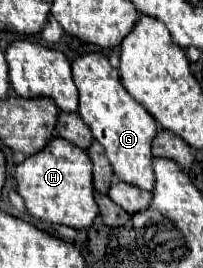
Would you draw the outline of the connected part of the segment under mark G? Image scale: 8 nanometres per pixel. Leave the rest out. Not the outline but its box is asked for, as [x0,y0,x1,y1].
[72,52,156,190]

